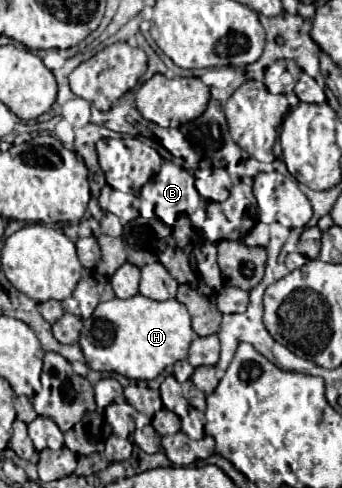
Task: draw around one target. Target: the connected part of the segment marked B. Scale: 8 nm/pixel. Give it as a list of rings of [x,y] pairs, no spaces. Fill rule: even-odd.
[[[163,162],[159,174],[156,174],[143,186],[138,195],[138,202],[135,202],[139,216],[150,219],[150,206],[154,206],[154,213],[157,218],[161,218],[168,226],[173,226],[178,216],[181,214],[191,214],[201,203],[201,196],[195,188],[195,177],[191,172],[175,166],[173,162]]]

